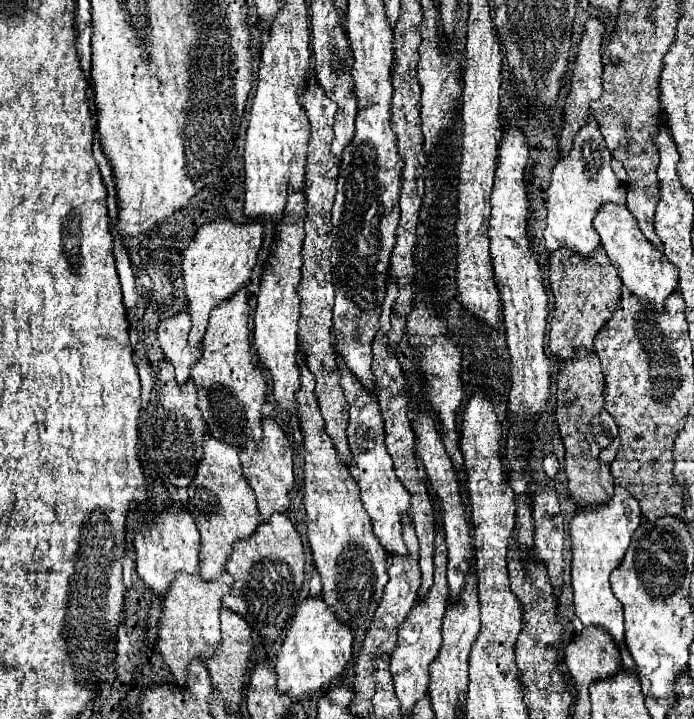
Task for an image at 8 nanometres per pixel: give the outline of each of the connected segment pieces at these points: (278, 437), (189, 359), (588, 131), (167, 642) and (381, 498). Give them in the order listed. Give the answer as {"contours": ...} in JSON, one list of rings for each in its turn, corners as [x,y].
{"contours":[[[[264,417],[262,429],[264,437],[260,441],[248,441],[246,447],[240,451],[240,461],[244,477],[256,493],[260,519],[268,521],[272,513],[284,513],[288,509],[290,491],[294,487],[294,473],[292,473],[292,449],[278,423],[274,419]]],[[[184,311],[176,317],[170,317],[158,325],[158,343],[166,355],[166,359],[176,369],[178,385],[186,385],[190,379],[190,371],[200,359],[202,351],[188,347],[188,331],[190,331],[190,315]]],[[[590,115],[590,123],[584,125],[576,139],[574,147],[568,157],[560,159],[554,165],[552,181],[548,187],[548,225],[544,229],[546,249],[552,253],[560,247],[580,255],[580,257],[592,257],[594,251],[600,247],[600,239],[596,235],[596,229],[592,227],[594,217],[606,203],[624,205],[626,203],[626,191],[616,179],[612,171],[612,155],[604,143],[604,137],[600,135],[594,117]]],[[[224,573],[222,579],[214,579],[212,583],[204,581],[200,575],[180,575],[176,583],[172,583],[172,595],[162,599],[162,619],[158,631],[158,647],[164,657],[164,663],[170,667],[172,675],[176,677],[178,687],[186,687],[188,665],[192,661],[208,661],[216,655],[220,647],[220,599],[224,593],[232,589],[234,579]]],[[[338,355],[338,369],[340,369],[340,377],[342,377],[340,385],[342,385],[348,405],[350,405],[350,423],[348,423],[346,435],[348,435],[348,445],[350,445],[352,457],[354,457],[352,469],[358,471],[356,481],[360,487],[360,499],[372,519],[374,535],[380,541],[380,545],[384,547],[384,551],[388,555],[406,555],[406,547],[402,541],[402,515],[410,511],[410,495],[404,489],[404,485],[400,483],[400,479],[396,477],[392,459],[386,451],[384,423],[382,423],[378,401],[376,401],[376,397],[368,395],[368,391],[360,385],[360,381],[356,381],[356,377],[352,377],[352,373],[344,367],[344,361],[340,359],[340,355]]]]}

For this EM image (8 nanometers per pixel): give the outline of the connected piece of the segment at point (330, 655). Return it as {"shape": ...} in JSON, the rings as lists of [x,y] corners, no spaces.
{"shape":[[[306,597],[296,611],[292,627],[278,653],[276,675],[278,693],[286,693],[296,701],[304,701],[338,679],[352,661],[352,633],[342,625],[334,611],[324,605],[322,597]]]}

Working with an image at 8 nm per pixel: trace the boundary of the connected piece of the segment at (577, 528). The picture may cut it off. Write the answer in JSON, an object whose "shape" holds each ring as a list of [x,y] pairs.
{"shape":[[[616,487],[614,497],[610,499],[610,503],[594,507],[594,509],[580,509],[576,513],[576,517],[570,521],[570,537],[572,537],[572,589],[574,589],[574,607],[576,607],[576,615],[580,617],[580,621],[586,627],[600,627],[604,629],[612,641],[616,643],[616,647],[624,645],[624,623],[622,623],[622,607],[620,601],[614,597],[612,589],[610,589],[610,573],[620,567],[626,549],[630,545],[632,533],[638,529],[640,525],[640,507],[636,503],[636,499],[624,491],[622,487]]]}

